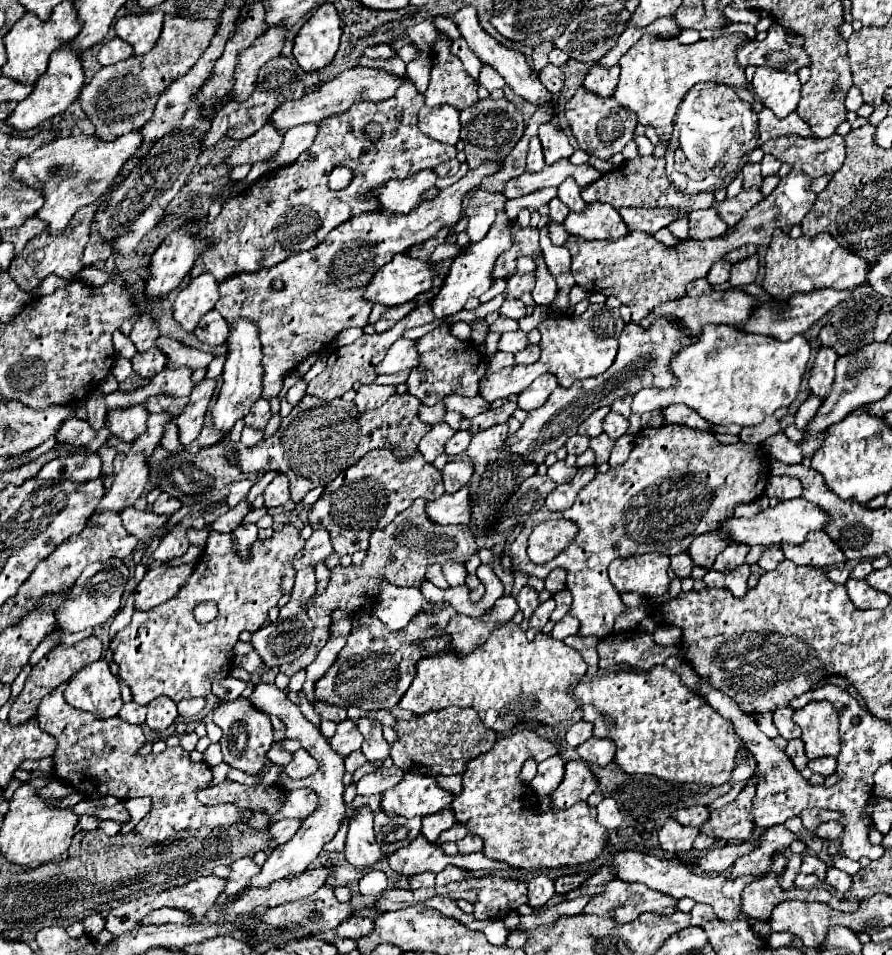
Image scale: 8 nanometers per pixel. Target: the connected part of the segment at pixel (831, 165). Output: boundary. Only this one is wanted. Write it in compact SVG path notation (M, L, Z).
M837 133L827 139L783 135L779 139L767 141L761 145L761 149L781 163L789 163L795 169L801 169L811 179L833 175L845 161L845 143Z

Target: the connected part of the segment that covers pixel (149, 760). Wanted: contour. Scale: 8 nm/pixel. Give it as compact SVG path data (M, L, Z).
M65 683L59 685L47 697L43 697L43 701L37 709L37 723L45 733L49 733L57 739L57 751L53 755L53 775L59 781L71 785L75 791L83 793L85 799L99 801L107 795L117 797L117 799L127 799L127 793L129 793L129 797L149 797L151 799L151 811L137 823L137 833L143 839L155 841L155 843L165 841L173 833L179 833L179 831L185 831L185 829L195 831L195 829L201 829L201 827L247 823L251 819L249 809L241 811L237 805L231 805L231 803L203 805L197 799L197 791L211 785L211 767L205 765L203 761L199 761L199 763L191 761L189 753L181 745L167 747L165 751L159 754L139 755L137 751L143 747L143 731L141 731L139 725L125 723L121 717L97 719L87 711L79 711L79 709L67 705L67 701L63 699L63 689L65 689Z

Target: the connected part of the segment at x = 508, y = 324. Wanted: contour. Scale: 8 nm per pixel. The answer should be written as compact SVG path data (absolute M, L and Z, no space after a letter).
M499 315L499 319L491 325L491 331L497 331L497 333L517 331L517 329L519 329L519 323L515 319L509 319L509 317L503 317L503 315Z

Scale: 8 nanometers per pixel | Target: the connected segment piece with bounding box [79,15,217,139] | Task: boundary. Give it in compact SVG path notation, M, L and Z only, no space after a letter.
M165 15L161 37L147 55L133 55L125 61L99 69L79 95L85 115L97 127L95 135L99 139L113 139L133 129L141 129L151 119L159 95L169 87L173 79L187 73L187 69L191 69L191 65L207 49L211 37L215 35L215 27L217 20Z

